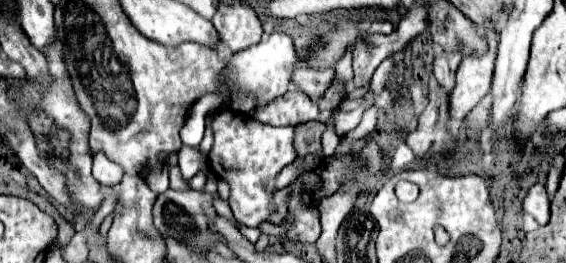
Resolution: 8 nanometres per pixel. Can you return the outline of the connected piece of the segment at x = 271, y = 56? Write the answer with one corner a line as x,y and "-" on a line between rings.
272,34
270,40
264,40
256,46
250,46
250,48
234,54
224,78
232,86
232,94
238,94
238,92
254,94
258,100
258,104
256,104
256,108
258,108
286,92
290,74
292,74
292,66
296,64
296,60
298,60
298,56
296,56
292,38
286,34

